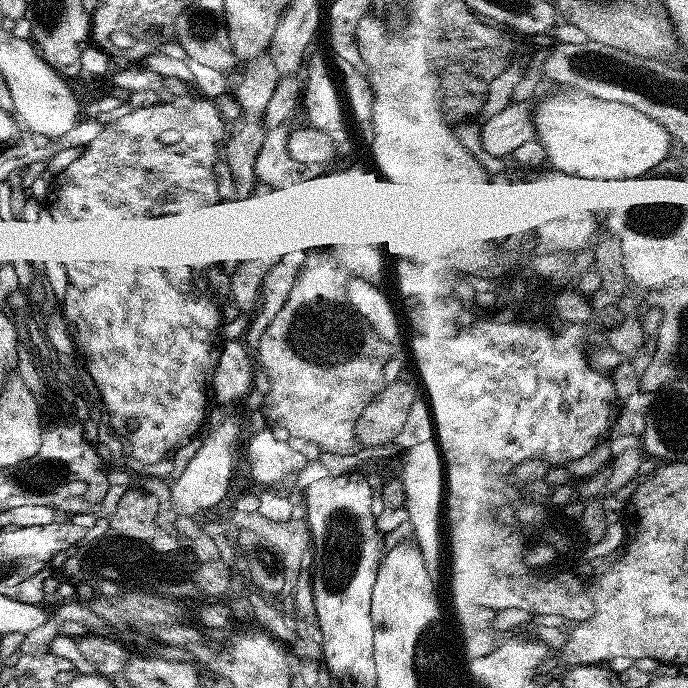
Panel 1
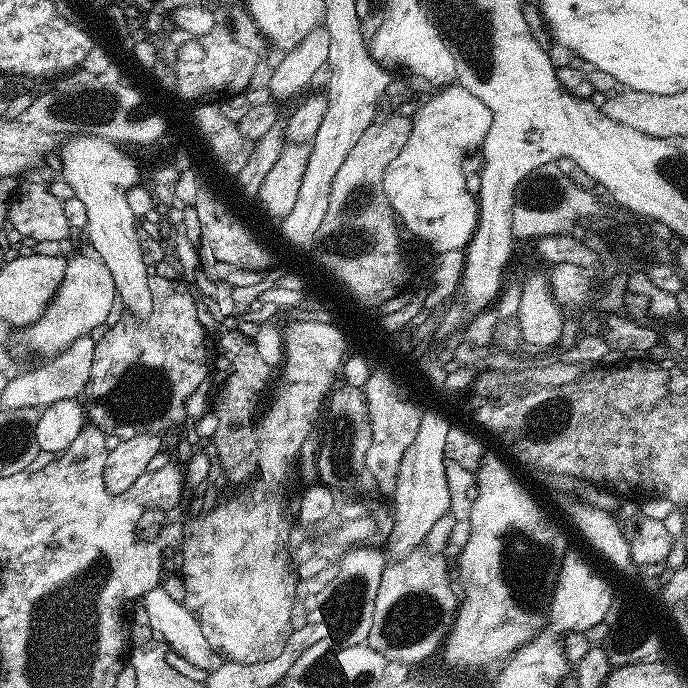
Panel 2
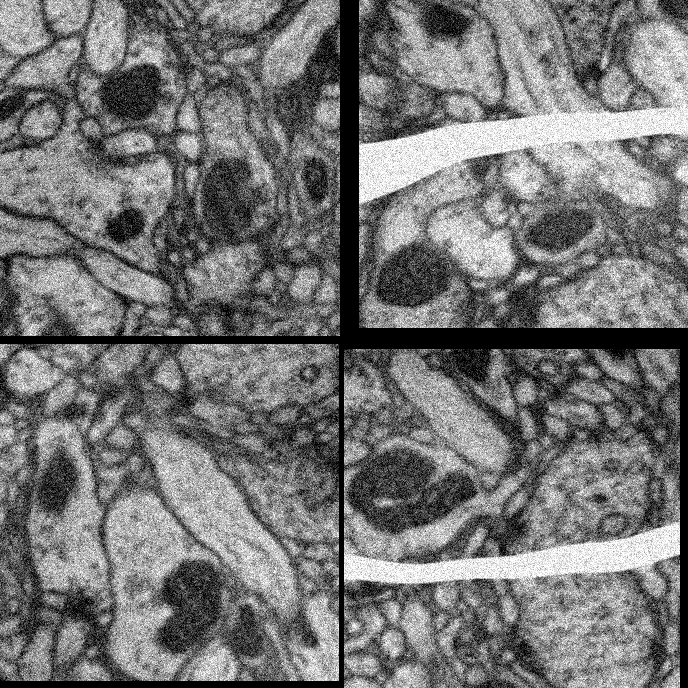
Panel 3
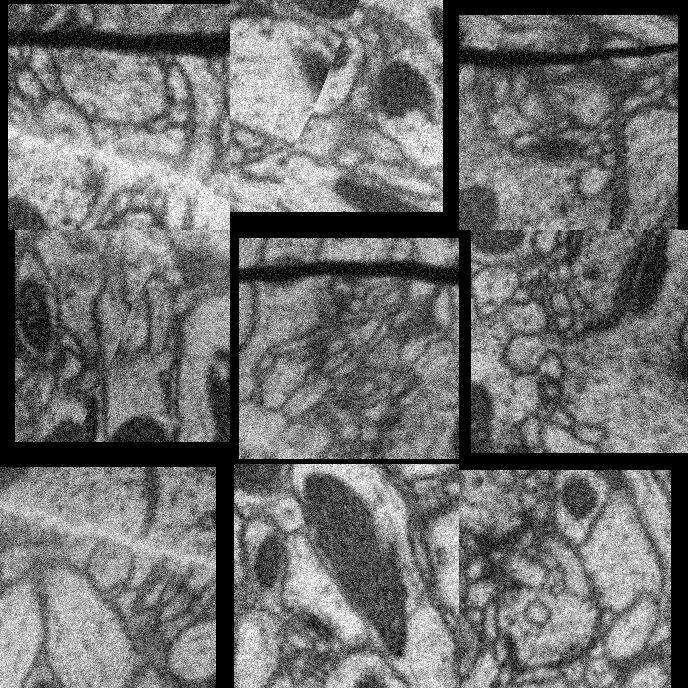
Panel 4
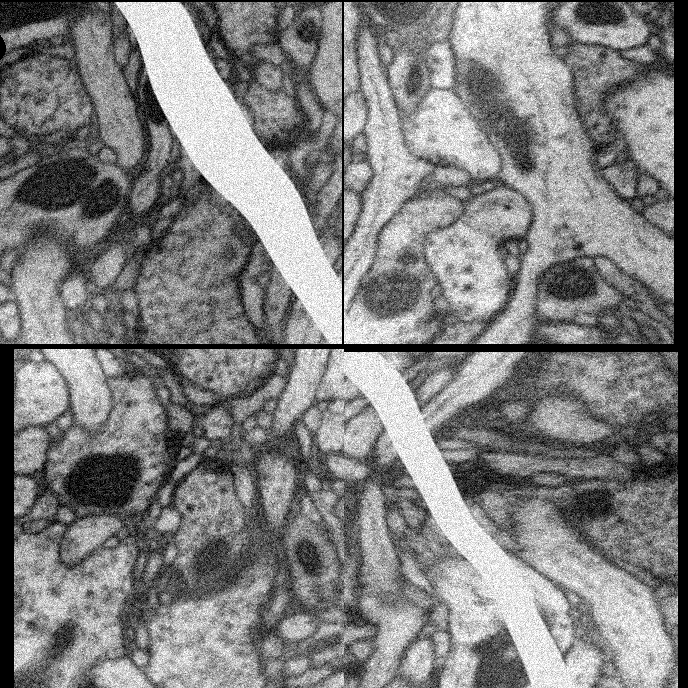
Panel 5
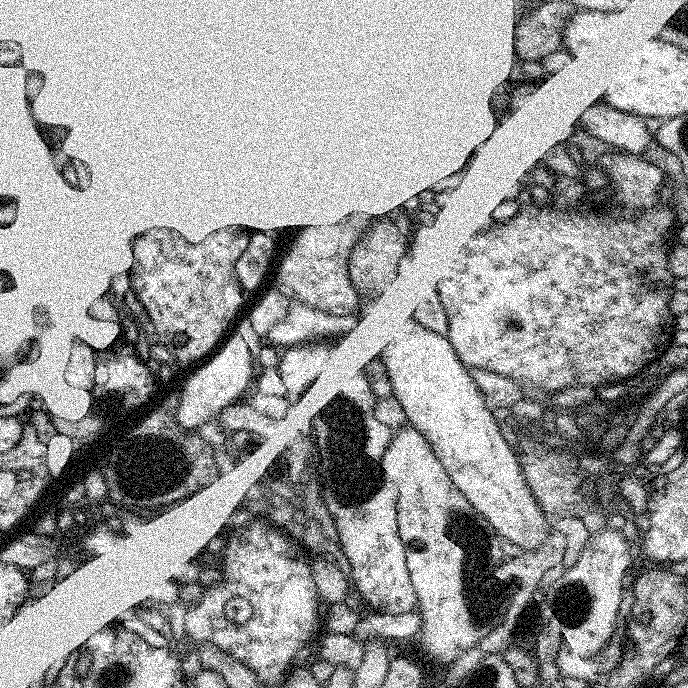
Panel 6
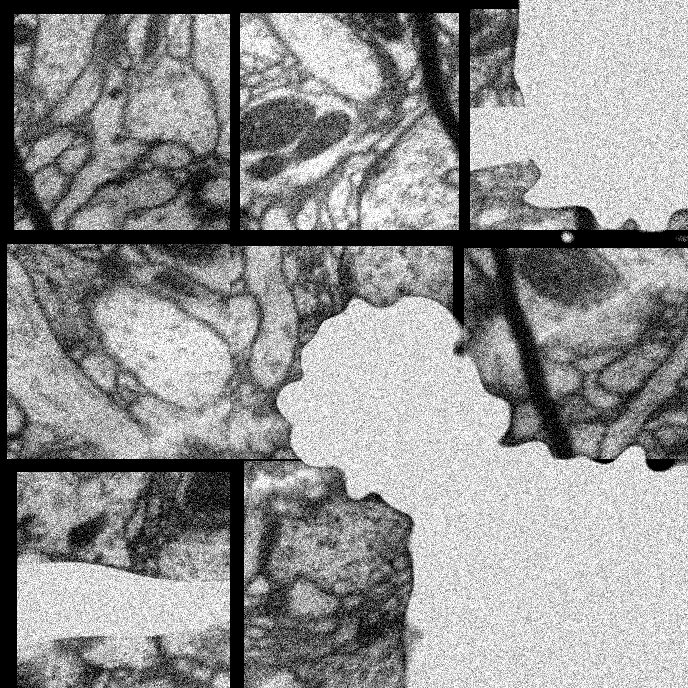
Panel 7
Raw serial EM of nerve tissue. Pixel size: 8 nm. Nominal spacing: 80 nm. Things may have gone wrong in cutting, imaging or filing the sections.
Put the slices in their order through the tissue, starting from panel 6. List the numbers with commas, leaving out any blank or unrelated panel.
6, 1, 3, 7, 5, 2, 4

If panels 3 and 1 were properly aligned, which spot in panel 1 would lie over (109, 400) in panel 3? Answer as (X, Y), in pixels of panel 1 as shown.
(388, 462)

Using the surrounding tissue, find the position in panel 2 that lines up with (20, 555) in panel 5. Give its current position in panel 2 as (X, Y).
(64, 487)

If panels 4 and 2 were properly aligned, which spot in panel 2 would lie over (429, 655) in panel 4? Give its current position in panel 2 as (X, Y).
(518, 79)

